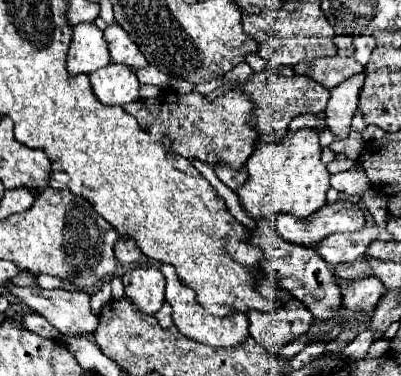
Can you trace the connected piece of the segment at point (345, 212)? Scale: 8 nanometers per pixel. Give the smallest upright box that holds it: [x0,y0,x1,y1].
[275,200,365,248]

